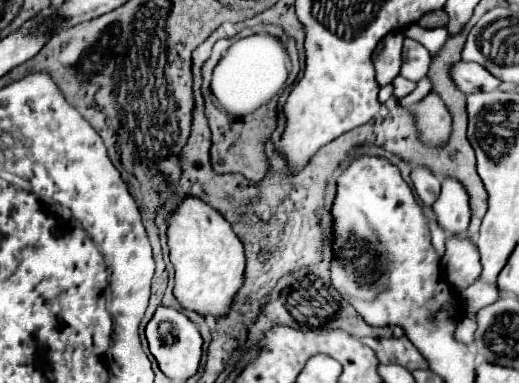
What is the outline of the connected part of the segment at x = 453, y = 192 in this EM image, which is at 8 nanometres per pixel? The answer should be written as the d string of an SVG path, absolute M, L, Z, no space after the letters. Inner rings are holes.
M445 179L441 187L441 201L437 199L433 205L435 217L439 227L451 237L461 237L467 231L469 225L469 201L463 185L455 179Z

